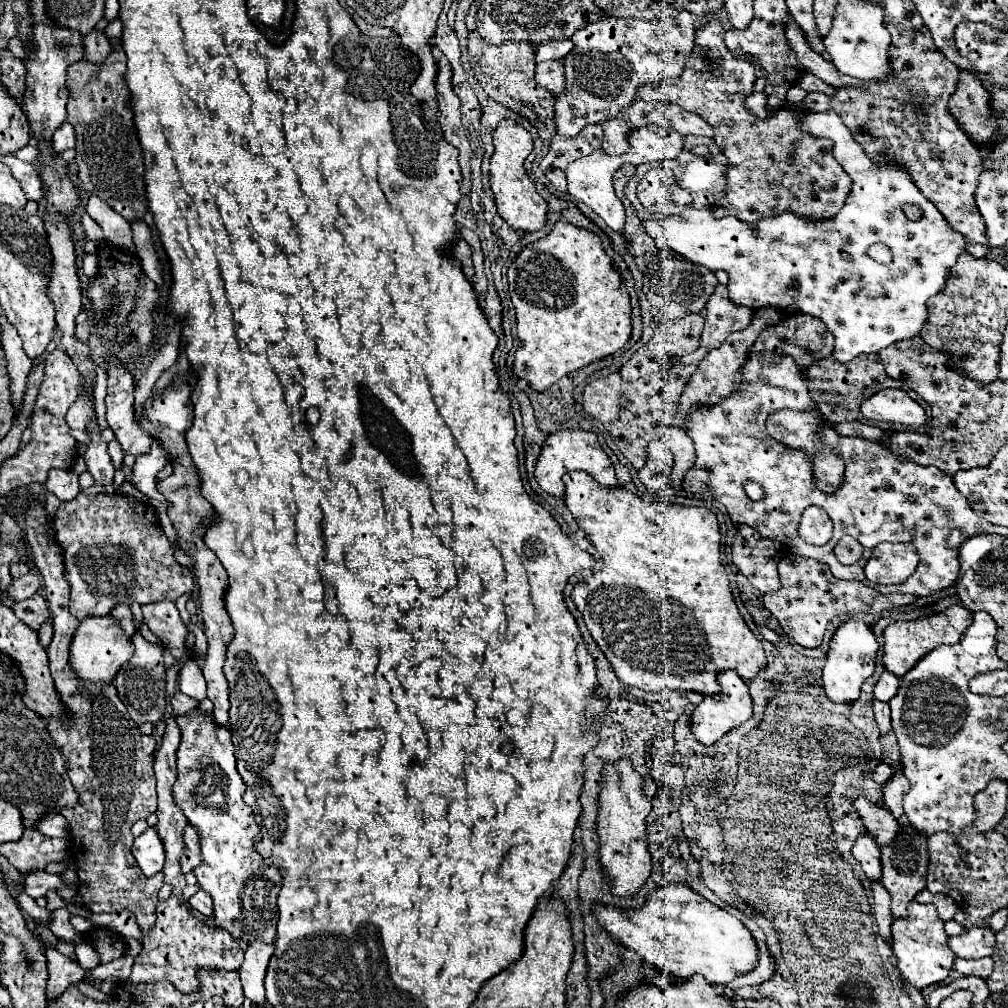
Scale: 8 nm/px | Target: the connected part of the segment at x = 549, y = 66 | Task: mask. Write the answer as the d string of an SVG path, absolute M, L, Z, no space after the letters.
M538 62L536 64L536 82L552 94L564 92L564 66L562 62Z

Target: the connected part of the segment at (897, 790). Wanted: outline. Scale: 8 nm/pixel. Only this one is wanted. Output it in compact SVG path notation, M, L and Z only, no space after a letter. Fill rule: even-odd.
M896 772L884 786L882 786L882 792L884 792L884 804L886 808L890 808L890 812L896 816L896 818L902 818L904 810L902 810L902 796L908 792L910 784L906 780L906 776L902 772Z

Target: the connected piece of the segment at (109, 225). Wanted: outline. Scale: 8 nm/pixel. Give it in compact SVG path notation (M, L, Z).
M90 196L88 204L86 204L86 212L90 214L90 218L104 230L104 238L110 242L110 244L116 244L120 248L126 248L130 250L132 254L136 252L134 250L134 244L132 244L132 234L130 234L130 224L118 214L118 212L112 212L112 208L108 208L100 198L96 196Z

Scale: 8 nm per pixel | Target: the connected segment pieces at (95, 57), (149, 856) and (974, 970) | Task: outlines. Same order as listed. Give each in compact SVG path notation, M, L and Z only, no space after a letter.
M90 32L82 40L84 44L84 60L92 60L94 64L102 64L108 58L108 52L112 52L112 46L104 32Z
M156 826L146 828L132 846L132 854L140 866L140 870L146 876L152 876L162 870L164 864L164 844L160 844L160 836L156 832Z
M956 958L954 970L960 972L962 976L982 976L982 978L988 978L992 974L992 970L994 970L994 962L992 962L992 958L980 958L980 960Z

